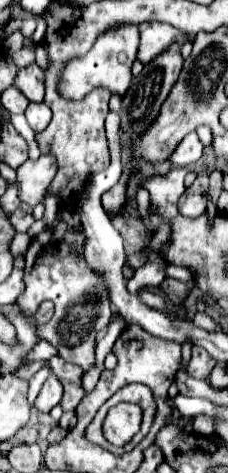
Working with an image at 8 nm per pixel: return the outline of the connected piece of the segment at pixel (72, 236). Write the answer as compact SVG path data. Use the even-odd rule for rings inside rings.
M56 221L50 229L44 229L28 245L26 271L24 271L24 293L16 299L18 309L28 317L34 315L34 305L42 299L52 299L56 311L46 325L36 329L36 335L58 349L58 355L86 371L96 365L96 335L112 319L108 301L108 287L98 271L94 271L84 259L86 235L74 233L64 221Z

